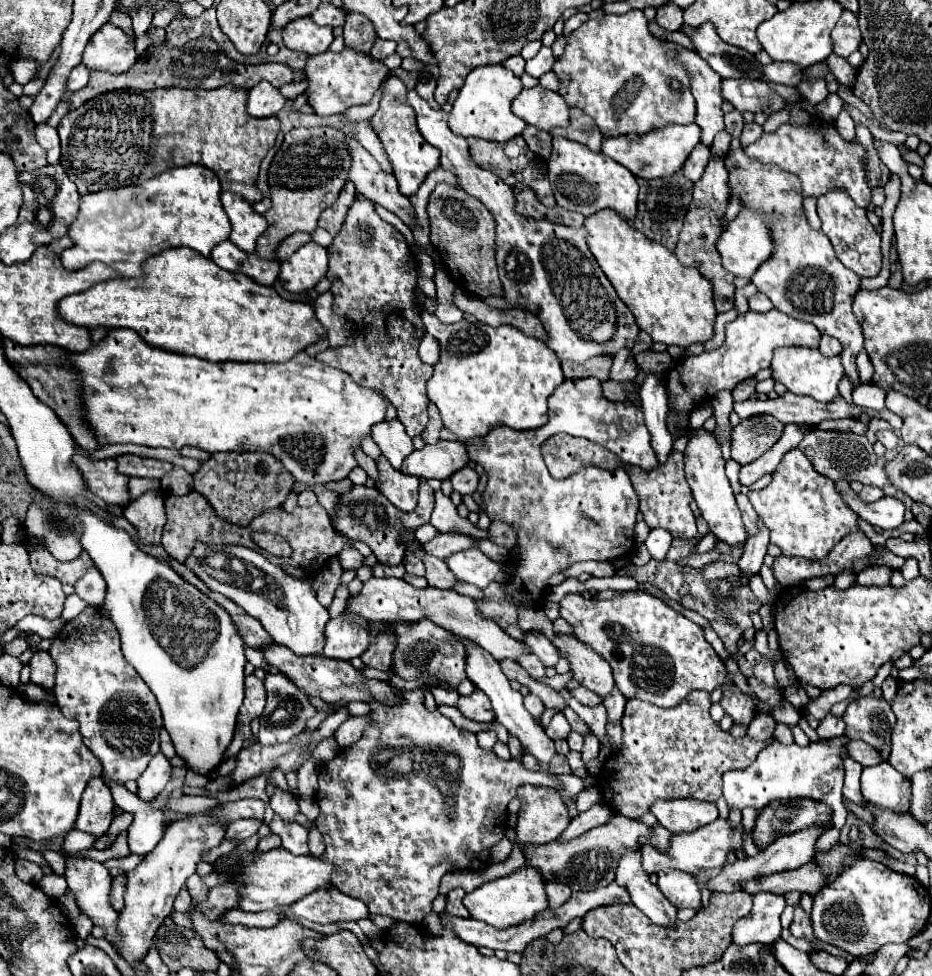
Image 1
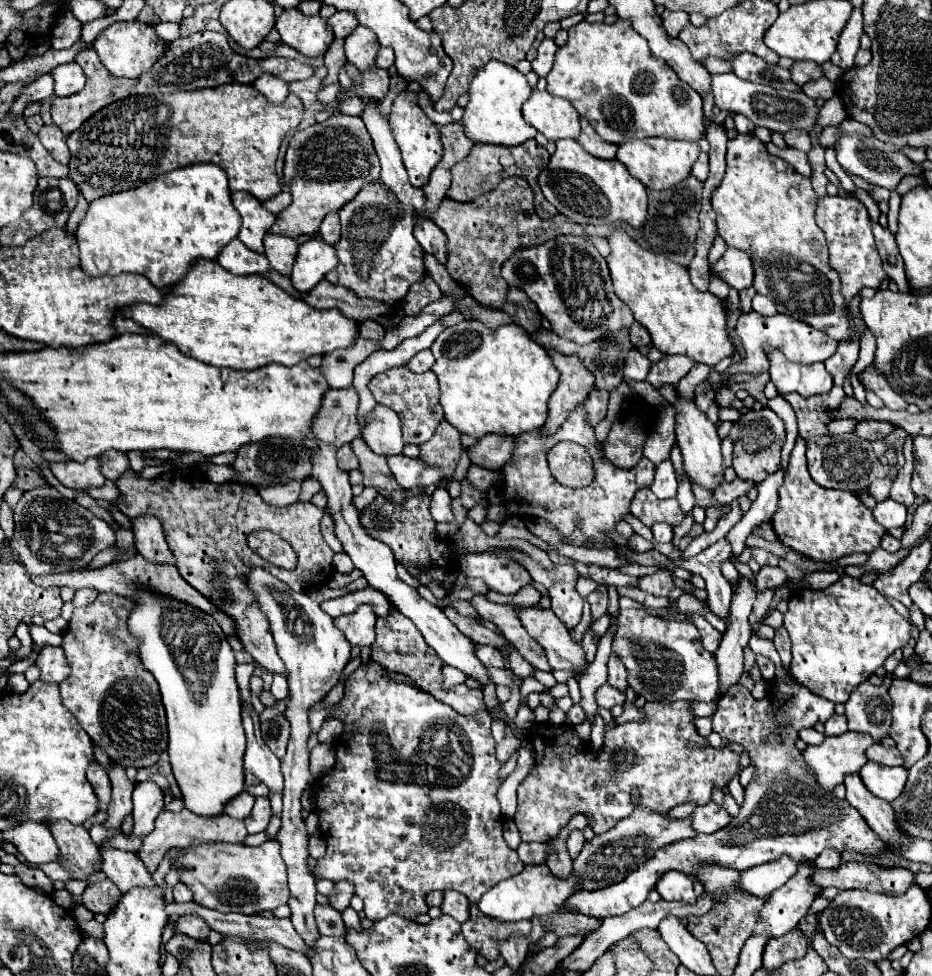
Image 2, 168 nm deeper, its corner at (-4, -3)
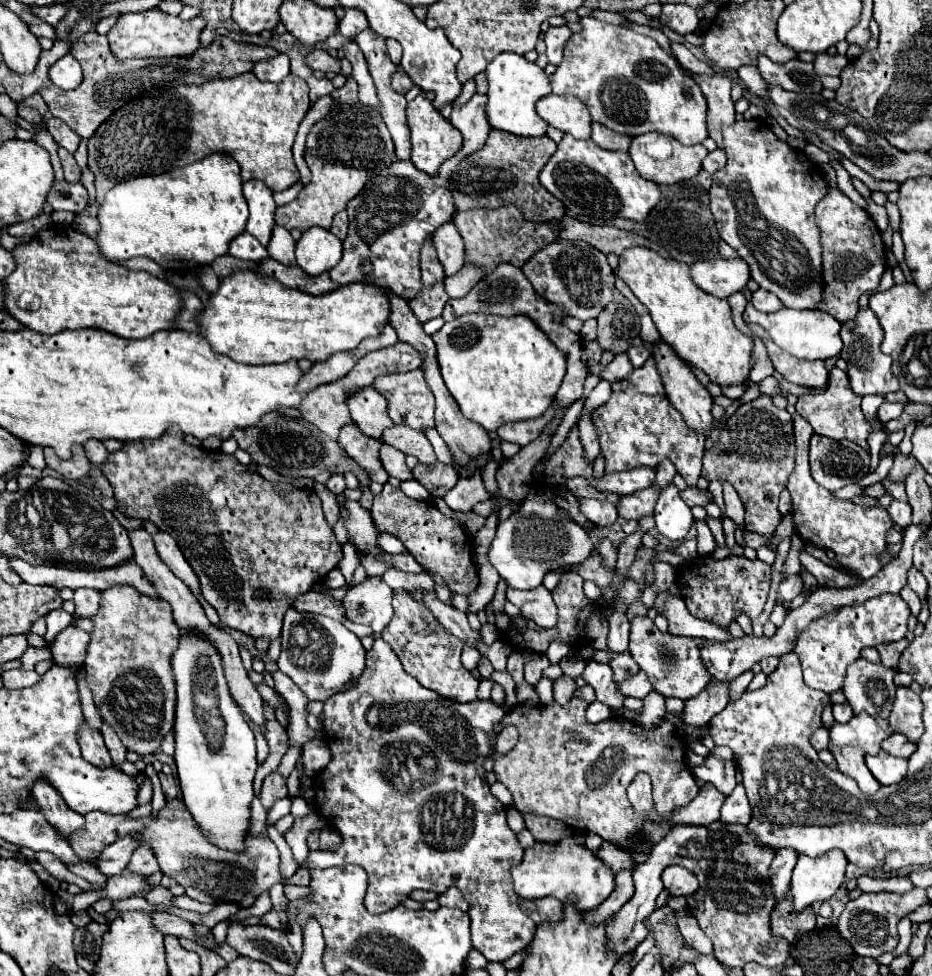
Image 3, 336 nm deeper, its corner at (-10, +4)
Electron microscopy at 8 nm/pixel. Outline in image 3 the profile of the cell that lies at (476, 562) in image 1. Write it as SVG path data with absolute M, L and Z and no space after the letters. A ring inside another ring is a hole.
M536 487L528 493L520 511L512 513L506 521L498 525L496 537L488 549L488 561L496 567L498 575L512 589L534 589L542 583L548 569L558 567L560 563L580 565L592 551L592 541L588 533L568 521L560 519L556 513L554 495L546 487Z

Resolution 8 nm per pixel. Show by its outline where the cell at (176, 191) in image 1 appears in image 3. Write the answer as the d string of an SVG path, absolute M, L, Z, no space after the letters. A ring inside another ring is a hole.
M208 155L196 163L190 163L186 167L178 167L176 171L166 171L162 175L154 175L154 177L138 177L138 179L132 179L132 181L126 181L126 183L120 183L116 185L114 189L110 189L110 193L104 197L102 205L98 207L98 223L100 223L100 229L94 237L96 245L98 245L98 251L104 259L108 261L126 261L126 259L132 259L132 257L148 257L152 261L156 261L160 267L164 269L192 269L196 265L210 265L216 257L220 255L226 255L228 253L228 245L230 241L240 235L244 229L246 229L246 221L248 221L248 205L246 205L246 199L242 195L242 181L240 181L240 167L238 163L228 157L228 155Z

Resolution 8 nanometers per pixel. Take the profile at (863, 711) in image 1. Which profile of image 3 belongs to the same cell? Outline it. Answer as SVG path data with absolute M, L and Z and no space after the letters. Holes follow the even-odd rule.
M860 659L848 669L844 679L844 695L854 709L854 715L866 711L872 717L888 719L894 705L894 671L884 665L868 663Z

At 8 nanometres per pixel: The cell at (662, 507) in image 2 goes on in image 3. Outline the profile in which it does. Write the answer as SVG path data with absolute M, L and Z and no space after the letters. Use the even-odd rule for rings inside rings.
M652 487L636 491L636 493L620 499L618 515L624 519L636 519L636 521L642 517L648 517L648 515L652 515L656 499L658 499L658 491Z

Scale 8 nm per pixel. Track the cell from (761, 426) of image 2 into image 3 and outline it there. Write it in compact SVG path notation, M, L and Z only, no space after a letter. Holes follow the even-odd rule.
M768 395L744 403L728 419L712 451L704 453L702 477L730 481L742 503L746 505L746 529L758 535L772 535L782 519L778 497L794 469L794 433L792 417L786 409L778 409Z

